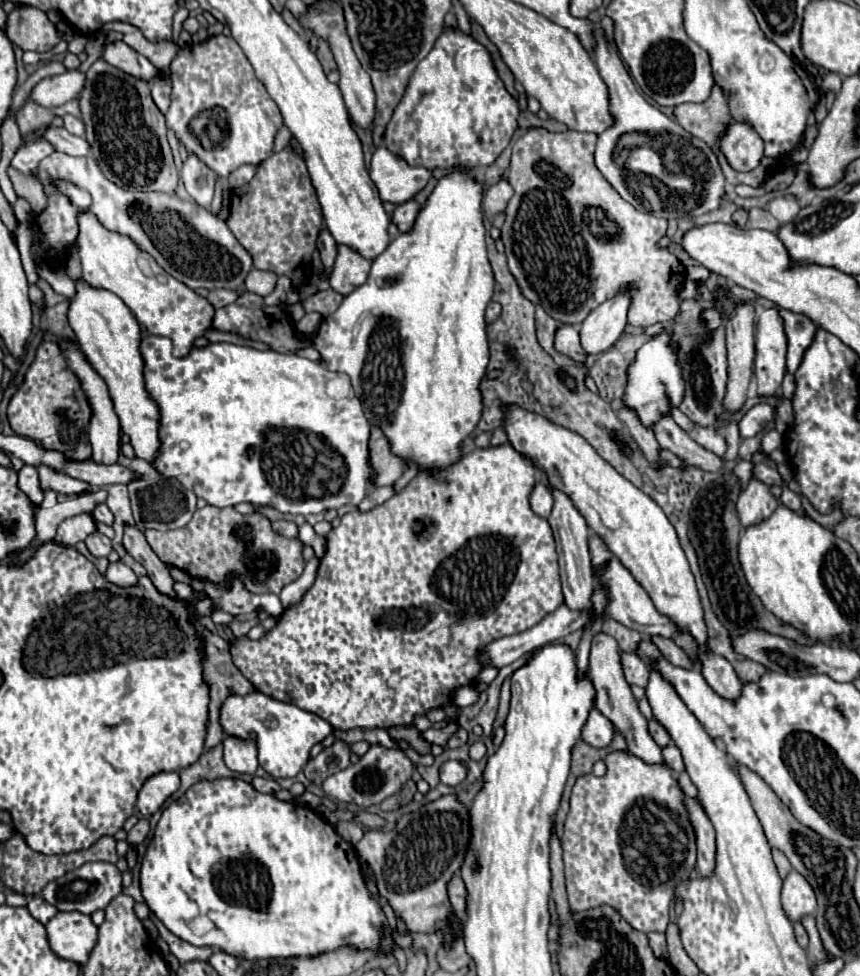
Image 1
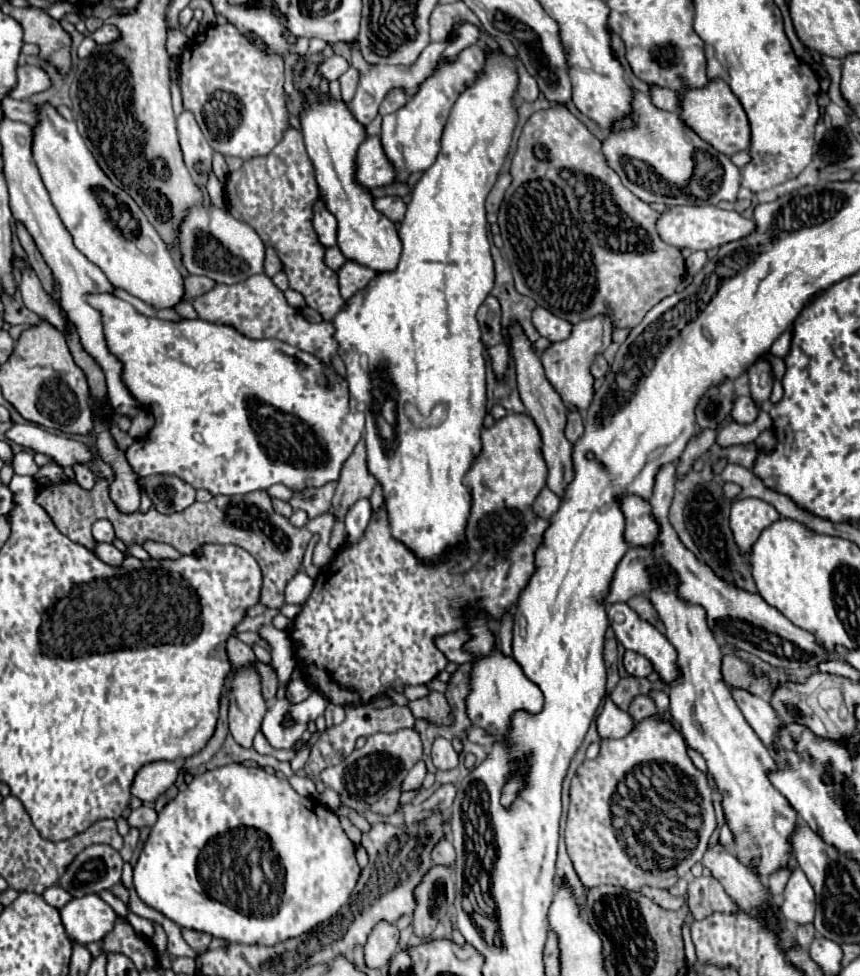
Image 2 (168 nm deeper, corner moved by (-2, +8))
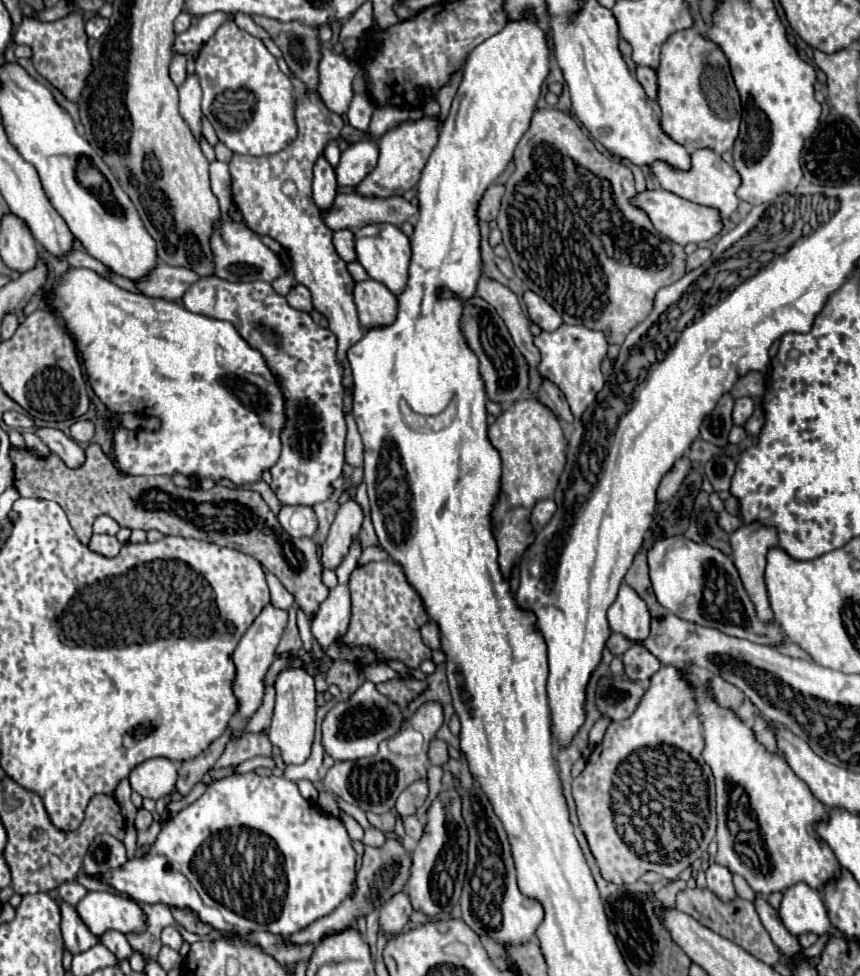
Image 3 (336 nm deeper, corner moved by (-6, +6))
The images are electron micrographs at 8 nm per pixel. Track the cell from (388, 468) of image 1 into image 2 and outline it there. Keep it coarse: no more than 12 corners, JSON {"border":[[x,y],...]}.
{"border":[[365,441],[345,461],[331,503],[343,521],[347,511],[369,499],[377,481],[365,467]]}

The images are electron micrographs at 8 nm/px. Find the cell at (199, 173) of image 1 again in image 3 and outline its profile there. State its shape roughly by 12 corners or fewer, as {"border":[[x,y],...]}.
{"border":[[179,85],[179,113],[201,141],[201,87]]}

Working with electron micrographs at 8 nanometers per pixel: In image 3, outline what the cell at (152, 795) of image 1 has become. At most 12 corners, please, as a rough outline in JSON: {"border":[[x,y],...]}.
{"border":[[165,757],[131,771],[131,789],[157,801],[175,789],[177,767]]}

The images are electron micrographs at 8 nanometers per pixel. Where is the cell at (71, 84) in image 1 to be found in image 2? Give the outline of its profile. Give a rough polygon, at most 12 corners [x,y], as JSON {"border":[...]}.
{"border":[[33,65],[17,67],[13,99],[29,99],[49,87],[49,77]]}

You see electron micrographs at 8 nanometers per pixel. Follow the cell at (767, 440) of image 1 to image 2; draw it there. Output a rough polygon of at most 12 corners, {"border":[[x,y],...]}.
{"border":[[767,411],[753,423],[725,423],[719,445],[751,443],[761,431],[771,427]]}

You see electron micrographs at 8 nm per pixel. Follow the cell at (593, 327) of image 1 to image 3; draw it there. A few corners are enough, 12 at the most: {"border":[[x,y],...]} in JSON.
{"border":[[563,323],[541,331],[539,373],[575,419],[605,383],[605,333]]}

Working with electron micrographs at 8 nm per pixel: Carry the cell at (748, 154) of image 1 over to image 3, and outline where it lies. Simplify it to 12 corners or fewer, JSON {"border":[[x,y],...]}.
{"border":[[697,25],[657,69],[663,131],[689,151],[731,151],[741,101]]}

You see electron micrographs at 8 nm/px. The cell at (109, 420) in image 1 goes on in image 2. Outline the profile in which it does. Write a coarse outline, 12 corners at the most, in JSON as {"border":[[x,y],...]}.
{"border":[[21,271],[21,295],[27,309],[65,329],[61,307],[45,295],[35,271]]}

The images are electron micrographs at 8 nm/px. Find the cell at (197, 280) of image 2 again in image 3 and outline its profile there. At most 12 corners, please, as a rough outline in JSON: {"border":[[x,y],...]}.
{"border":[[159,265],[135,285],[149,297],[181,301],[201,277]]}

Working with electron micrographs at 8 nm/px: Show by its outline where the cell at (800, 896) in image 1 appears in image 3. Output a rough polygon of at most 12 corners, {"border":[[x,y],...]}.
{"border":[[805,883],[785,891],[779,917],[793,935],[833,931],[821,893]]}

